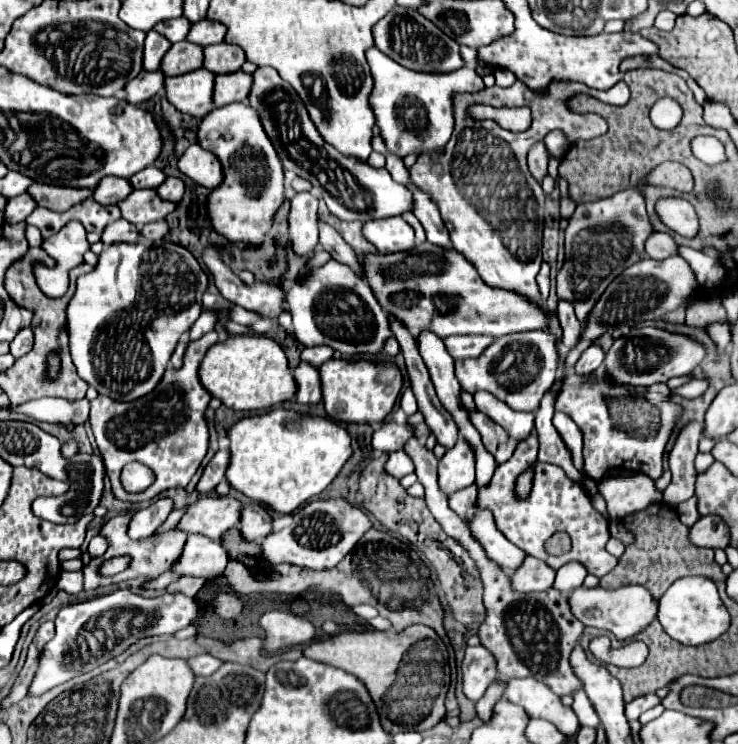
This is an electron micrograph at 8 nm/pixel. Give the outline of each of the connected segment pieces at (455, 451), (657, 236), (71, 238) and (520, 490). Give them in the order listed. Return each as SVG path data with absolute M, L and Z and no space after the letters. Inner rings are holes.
M459 439L453 449L449 449L439 461L439 489L445 495L453 495L469 485L475 479L475 459L473 449Z
M653 233L645 241L645 255L651 259L665 259L677 253L677 245L669 233Z
M69 221L67 227L63 227L53 237L45 239L41 247L49 257L57 261L59 269L71 271L83 261L83 253L89 249L85 227L81 227L79 221Z
M533 467L519 475L519 479L515 483L515 495L519 499L527 499L527 495L531 493L531 487L533 487Z

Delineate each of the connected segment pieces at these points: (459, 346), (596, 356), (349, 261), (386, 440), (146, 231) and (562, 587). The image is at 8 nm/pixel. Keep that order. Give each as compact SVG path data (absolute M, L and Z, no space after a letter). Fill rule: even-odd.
M459 335L443 341L453 359L467 359L467 357L479 357L495 339L485 335Z
M591 345L581 353L579 361L575 363L575 373L577 375L591 375L603 363L603 359L605 359L605 353L601 351L601 347Z
M319 221L319 243L321 243L321 249L325 249L335 261L345 263L345 265L349 265L351 269L355 269L355 271L361 273L361 265L357 263L355 251L353 251L353 249L341 239L341 235L339 235L331 225L327 225L325 221Z
M383 423L375 433L373 433L373 449L393 453L397 449L403 449L407 439L413 435L409 425L395 425L395 423Z
M165 220L149 223L149 225L145 225L145 227L139 231L139 233L141 233L141 237L145 237L145 239L153 241L154 244L159 243L168 232L169 226Z
M567 563L563 565L557 575L555 575L555 583L553 583L553 589L559 589L563 593L569 593L573 591L575 587L581 587L583 585L583 579L585 579L587 571L581 563Z

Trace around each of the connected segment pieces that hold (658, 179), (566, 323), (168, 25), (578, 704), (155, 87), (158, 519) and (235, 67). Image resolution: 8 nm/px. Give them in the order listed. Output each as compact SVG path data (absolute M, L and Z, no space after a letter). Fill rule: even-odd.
M663 163L663 165L655 167L649 173L649 183L671 187L671 189L679 189L683 193L693 189L691 171L685 165L679 165L679 163Z
M559 301L557 317L559 317L561 329L563 329L563 339L561 341L567 349L573 349L579 343L579 337L581 337L581 331L583 331L581 323L577 321L577 317L573 313L573 305L565 303L565 301Z
M177 17L177 19L169 19L165 23L157 23L153 29L159 35L163 35L165 39L169 39L171 43L179 43L179 41L183 41L187 37L189 27L191 27L191 23L185 17Z
M577 689L577 693L573 693L573 711L575 715L579 717L579 723L581 725L587 725L587 727L597 727L599 725L599 717L593 709L593 705L589 703L587 695L583 689Z
M141 71L135 79L131 79L125 85L125 101L131 105L139 105L143 101L147 101L149 97L153 97L159 89L163 89L163 75L161 71Z
M159 499L155 505L138 510L129 523L129 537L139 541L155 533L171 511L171 499ZM163 503L163 505L161 505Z
M219 43L219 45L209 45L203 51L205 51L203 67L209 69L211 73L215 73L215 75L239 71L241 65L245 63L245 53L237 45Z

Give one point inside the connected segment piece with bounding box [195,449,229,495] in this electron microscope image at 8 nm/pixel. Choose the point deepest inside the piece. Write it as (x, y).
(213, 473)

